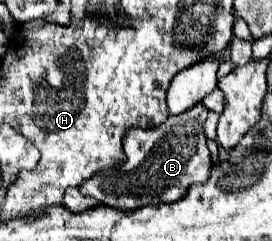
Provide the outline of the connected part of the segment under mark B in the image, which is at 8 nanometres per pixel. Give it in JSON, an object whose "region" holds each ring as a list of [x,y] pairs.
{"region":[[[199,102],[191,110],[185,110],[179,116],[167,118],[167,122],[163,122],[163,126],[159,126],[155,130],[127,132],[127,138],[123,138],[127,162],[123,166],[117,166],[115,170],[103,170],[103,174],[95,174],[95,178],[89,178],[87,182],[83,182],[83,186],[79,188],[81,194],[93,196],[97,200],[97,204],[113,206],[117,210],[137,210],[141,206],[175,202],[177,198],[181,198],[185,194],[187,186],[191,186],[195,182],[205,182],[211,174],[213,162],[211,162],[211,154],[209,154],[207,138],[205,138],[205,130],[203,130],[207,116],[209,116],[209,110],[203,106],[203,102]]]}

